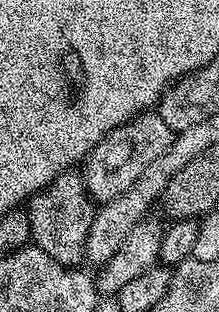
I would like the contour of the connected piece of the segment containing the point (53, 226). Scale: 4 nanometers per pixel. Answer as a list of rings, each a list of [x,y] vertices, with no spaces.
[[[70,170],[59,174],[42,192],[35,193],[27,202],[32,243],[39,250],[43,250],[43,254],[47,254],[55,262],[63,265],[64,268],[80,265],[85,260],[85,243],[87,242],[87,234],[91,230],[91,222],[95,211],[95,201],[89,196],[84,179],[78,173],[76,176],[75,173],[76,171]]]

